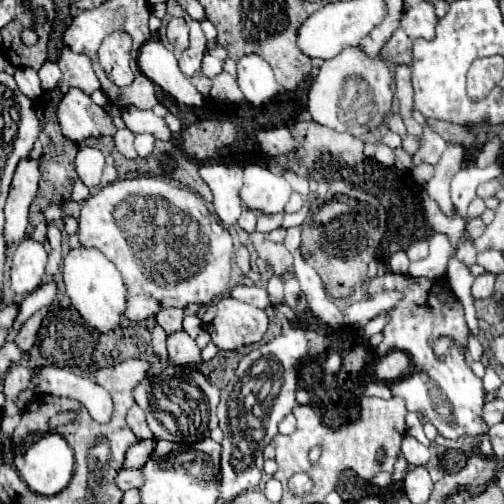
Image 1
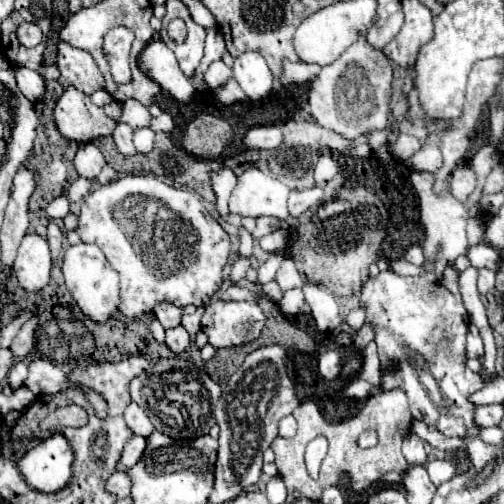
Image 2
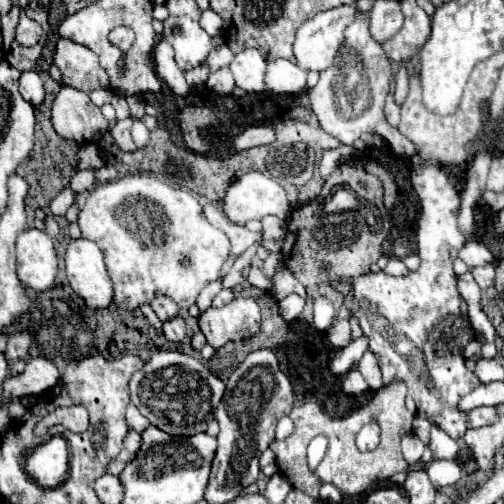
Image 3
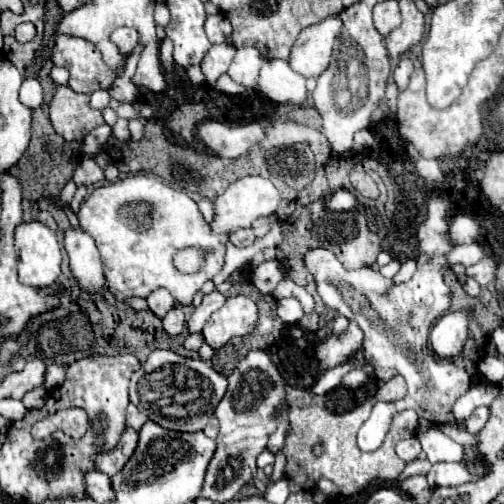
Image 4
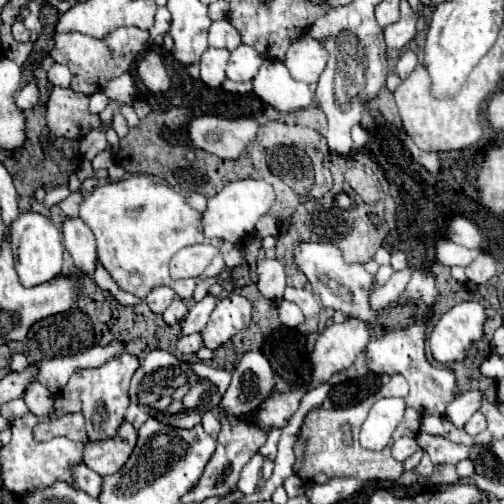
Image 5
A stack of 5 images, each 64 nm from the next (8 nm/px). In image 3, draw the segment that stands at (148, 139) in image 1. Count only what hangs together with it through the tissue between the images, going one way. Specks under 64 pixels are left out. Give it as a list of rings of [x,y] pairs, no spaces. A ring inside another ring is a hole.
[[[134,120],[134,124],[132,124],[132,140],[134,140],[136,148],[144,148],[148,144],[148,134],[150,134],[150,130],[140,120]]]

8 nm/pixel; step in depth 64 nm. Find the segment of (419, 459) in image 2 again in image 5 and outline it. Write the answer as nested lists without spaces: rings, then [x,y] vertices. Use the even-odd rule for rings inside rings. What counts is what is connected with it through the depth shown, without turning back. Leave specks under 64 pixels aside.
[[[398,438],[394,444],[392,444],[392,456],[398,460],[398,462],[404,462],[408,456],[412,456],[414,452],[418,450],[418,444],[414,438]]]

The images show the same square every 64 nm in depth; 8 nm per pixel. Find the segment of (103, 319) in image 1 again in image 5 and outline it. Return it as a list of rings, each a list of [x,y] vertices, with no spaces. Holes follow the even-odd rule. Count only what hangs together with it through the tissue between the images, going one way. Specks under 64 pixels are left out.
[[[64,220],[64,244],[74,260],[74,266],[84,274],[92,274],[96,266],[96,244],[92,230],[84,224],[84,220]]]

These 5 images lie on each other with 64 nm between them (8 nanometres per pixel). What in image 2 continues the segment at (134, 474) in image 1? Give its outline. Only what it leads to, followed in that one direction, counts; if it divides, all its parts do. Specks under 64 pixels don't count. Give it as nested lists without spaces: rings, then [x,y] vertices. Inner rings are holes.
[[[114,472],[106,482],[104,482],[106,492],[110,492],[112,496],[116,496],[118,500],[126,498],[130,494],[130,480],[126,476],[126,472]]]

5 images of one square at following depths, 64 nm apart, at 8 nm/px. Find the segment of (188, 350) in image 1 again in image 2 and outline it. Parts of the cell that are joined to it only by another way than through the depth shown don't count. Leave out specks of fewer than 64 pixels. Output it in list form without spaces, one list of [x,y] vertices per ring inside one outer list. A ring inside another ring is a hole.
[[[180,324],[176,328],[168,328],[166,330],[166,344],[168,348],[174,352],[174,354],[180,354],[180,352],[186,352],[188,350],[188,344],[190,344],[190,336],[186,332],[186,328]]]

